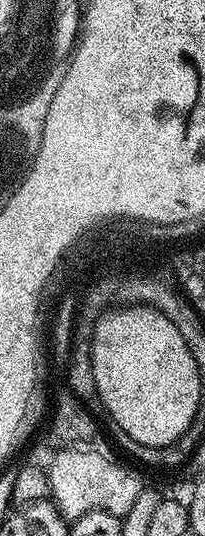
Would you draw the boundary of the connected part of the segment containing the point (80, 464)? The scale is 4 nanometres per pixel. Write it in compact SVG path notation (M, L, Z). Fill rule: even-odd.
M65 450L56 452L54 457L55 462L49 468L50 496L56 508L67 519L79 518L94 509L103 509L122 519L129 507L137 503L137 495L145 488L144 482L139 482L133 470L110 461L107 453Z

